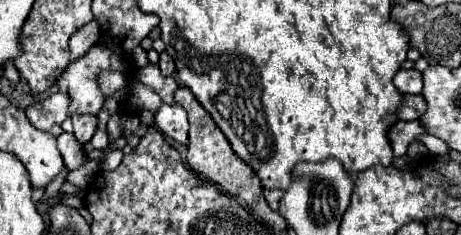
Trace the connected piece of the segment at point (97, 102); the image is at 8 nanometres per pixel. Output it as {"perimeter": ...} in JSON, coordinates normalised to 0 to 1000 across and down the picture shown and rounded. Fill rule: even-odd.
{"perimeter":[[[200,191],[187,234],[156,260],[134,328],[148,353],[152,404],[152,489],[165,481],[200,481],[213,489],[226,447],[226,404],[213,370],[213,311],[234,302],[269,302],[273,268],[226,191]]]}

